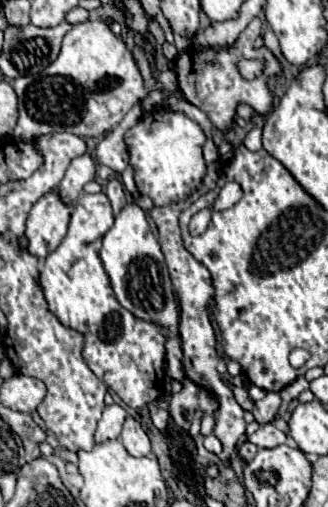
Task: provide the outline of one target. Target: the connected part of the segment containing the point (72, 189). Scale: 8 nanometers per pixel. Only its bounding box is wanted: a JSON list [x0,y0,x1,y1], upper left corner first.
[59,152,95,204]

